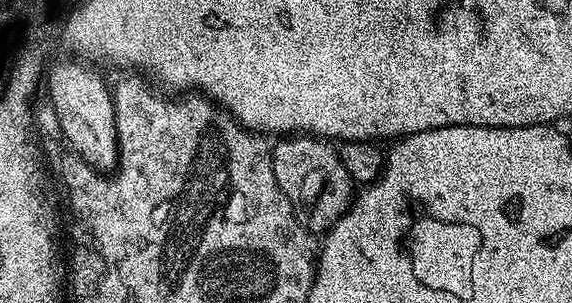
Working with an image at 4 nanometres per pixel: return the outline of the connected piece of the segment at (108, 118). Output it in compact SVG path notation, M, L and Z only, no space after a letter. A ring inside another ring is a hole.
M78 59L67 60L59 64L46 77L45 84L51 87L49 103L56 110L60 119L60 130L64 141L70 146L72 153L87 164L91 164L98 172L114 173L119 167L119 135L115 121L115 97L112 89L94 72L92 65Z

